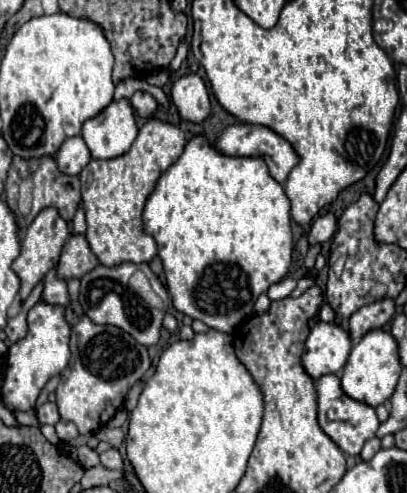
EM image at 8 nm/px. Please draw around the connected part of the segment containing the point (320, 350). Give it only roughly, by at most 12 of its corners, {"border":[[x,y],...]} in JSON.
{"border":[[315,321],[303,351],[313,377],[339,373],[351,351],[337,323]]}

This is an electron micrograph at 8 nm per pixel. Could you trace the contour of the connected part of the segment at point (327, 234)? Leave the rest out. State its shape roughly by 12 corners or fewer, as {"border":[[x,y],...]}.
{"border":[[333,213],[317,217],[311,225],[309,245],[329,241],[337,229]]}

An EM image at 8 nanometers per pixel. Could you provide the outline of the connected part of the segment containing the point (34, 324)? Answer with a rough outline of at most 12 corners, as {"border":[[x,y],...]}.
{"border":[[39,299],[9,347],[1,399],[31,411],[71,357],[63,305]]}

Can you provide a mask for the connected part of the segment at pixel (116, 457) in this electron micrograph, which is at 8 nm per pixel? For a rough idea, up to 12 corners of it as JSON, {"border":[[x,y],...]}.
{"border":[[115,447],[101,453],[107,469],[123,469],[123,459]]}

